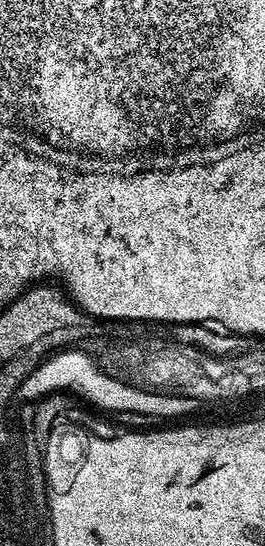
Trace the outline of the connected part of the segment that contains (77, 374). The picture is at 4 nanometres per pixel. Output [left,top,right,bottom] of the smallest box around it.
[20,348,203,418]

